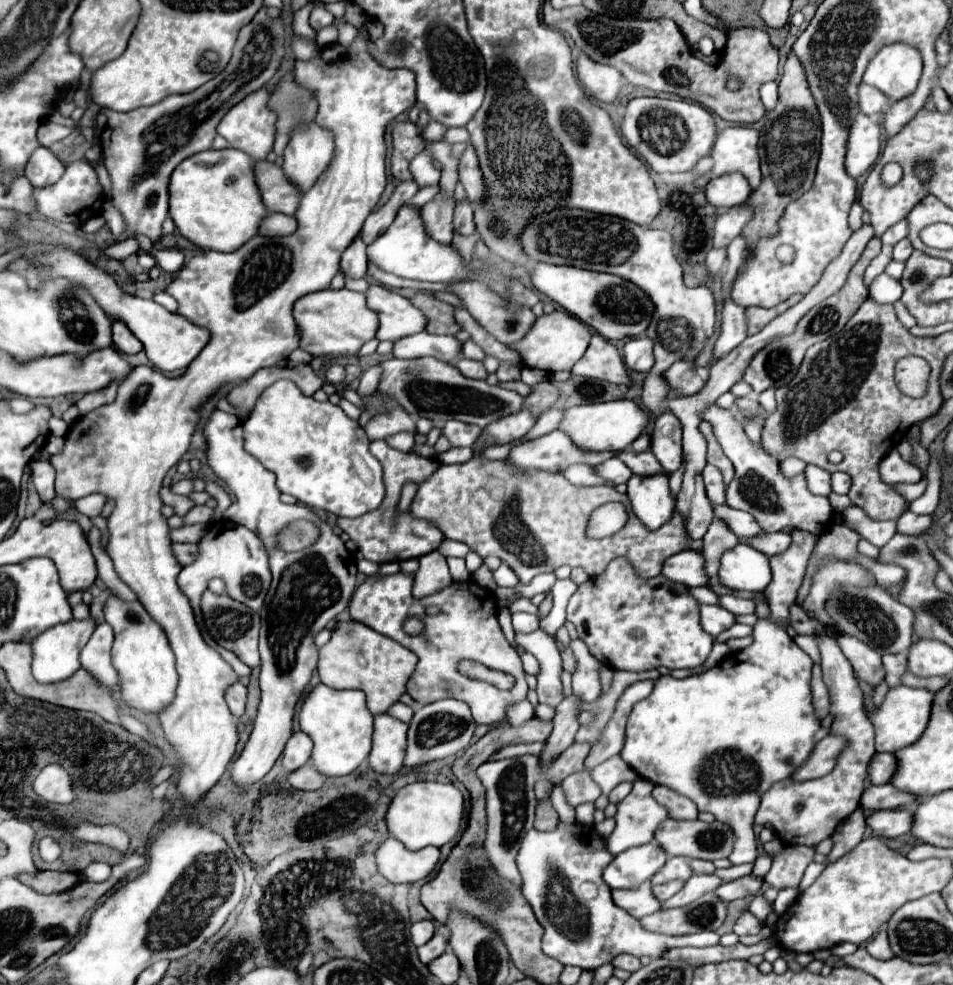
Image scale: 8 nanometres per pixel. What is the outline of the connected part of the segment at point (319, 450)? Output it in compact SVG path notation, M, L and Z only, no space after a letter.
M279 380L259 396L251 418L243 422L243 430L245 450L253 454L267 470L271 470L277 476L277 488L295 496L297 502L331 512L335 516L361 516L375 510L383 502L383 470L379 460L369 452L369 438L359 422L351 420L339 406L331 404L329 400L317 402L313 396L305 396L291 380Z

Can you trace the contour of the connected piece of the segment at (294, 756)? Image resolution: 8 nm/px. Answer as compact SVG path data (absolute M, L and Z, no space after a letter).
M293 732L293 736L289 738L281 758L283 758L283 768L287 772L295 772L297 768L305 766L311 760L311 750L313 750L313 742L305 732Z

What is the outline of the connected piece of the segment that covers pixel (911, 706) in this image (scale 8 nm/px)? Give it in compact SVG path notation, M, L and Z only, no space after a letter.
M903 684L891 688L883 704L869 712L869 718L875 726L875 750L877 752L897 752L917 742L929 724L931 702L933 702L933 692L929 692L927 688L909 688Z

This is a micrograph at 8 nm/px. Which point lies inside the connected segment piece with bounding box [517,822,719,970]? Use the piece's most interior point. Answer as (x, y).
(561, 869)

